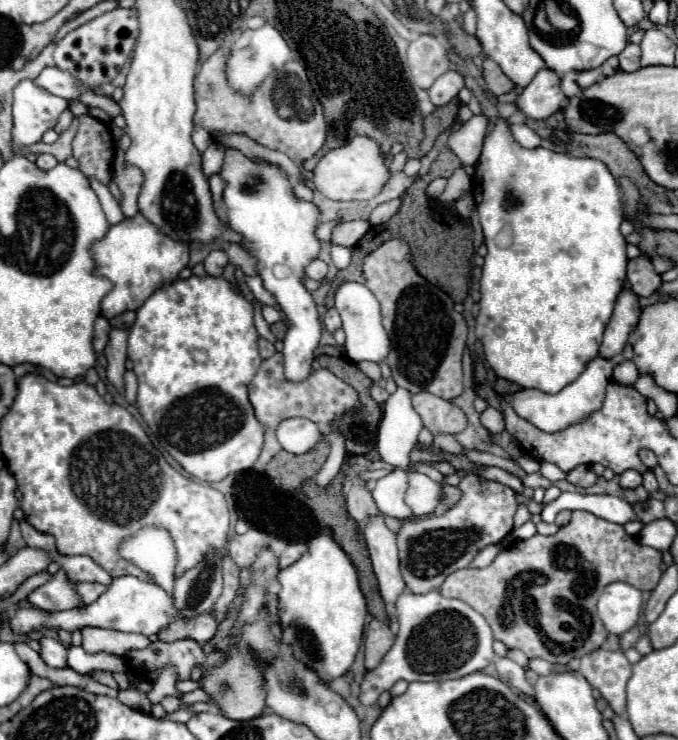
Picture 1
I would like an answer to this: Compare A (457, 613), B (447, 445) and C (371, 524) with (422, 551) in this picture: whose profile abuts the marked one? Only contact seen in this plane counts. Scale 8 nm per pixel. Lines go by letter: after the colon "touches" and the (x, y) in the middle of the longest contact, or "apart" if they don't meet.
A: touches (422, 593)
B: apart
C: touches (398, 551)

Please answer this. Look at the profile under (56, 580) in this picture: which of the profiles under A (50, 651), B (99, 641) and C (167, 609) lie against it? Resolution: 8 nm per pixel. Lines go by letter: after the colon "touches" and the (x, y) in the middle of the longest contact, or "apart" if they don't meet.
A: apart
B: apart
C: touches (58, 611)

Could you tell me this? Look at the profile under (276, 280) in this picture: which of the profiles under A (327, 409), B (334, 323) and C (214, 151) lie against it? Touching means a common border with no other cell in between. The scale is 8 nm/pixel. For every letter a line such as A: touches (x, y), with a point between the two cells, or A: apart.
A: touches (284, 372)
B: touches (322, 323)
C: touches (222, 161)

